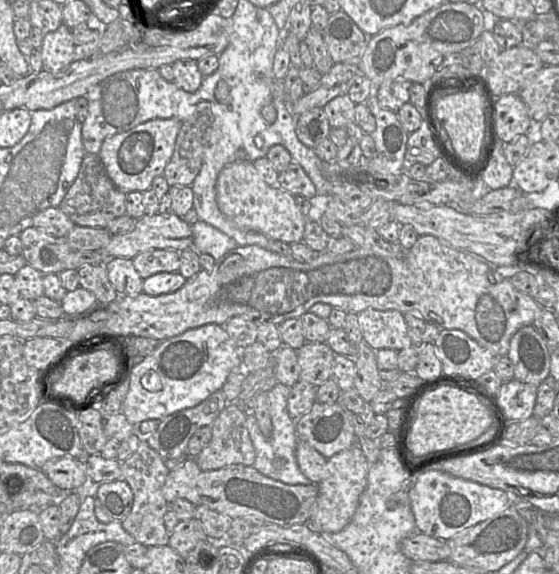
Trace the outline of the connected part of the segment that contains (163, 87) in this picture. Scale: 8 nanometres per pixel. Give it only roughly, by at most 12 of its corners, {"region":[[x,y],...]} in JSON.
{"region":[[157,69],[113,74],[85,95],[86,153],[201,102]]}

